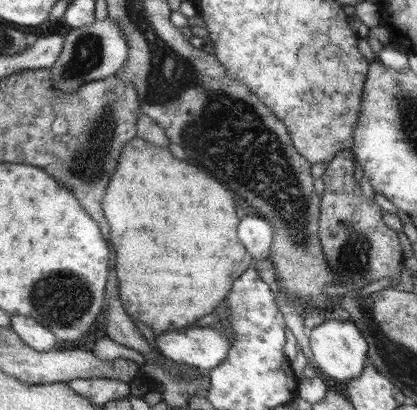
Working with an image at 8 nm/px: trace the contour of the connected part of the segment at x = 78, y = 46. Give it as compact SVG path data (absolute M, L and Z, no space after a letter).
M109 18L104 21L97 20L85 28L71 29L65 35L65 44L60 57L49 68L53 90L57 90L57 93L71 94L88 82L113 77L123 68L129 53L127 37L121 32L123 29L119 23Z

